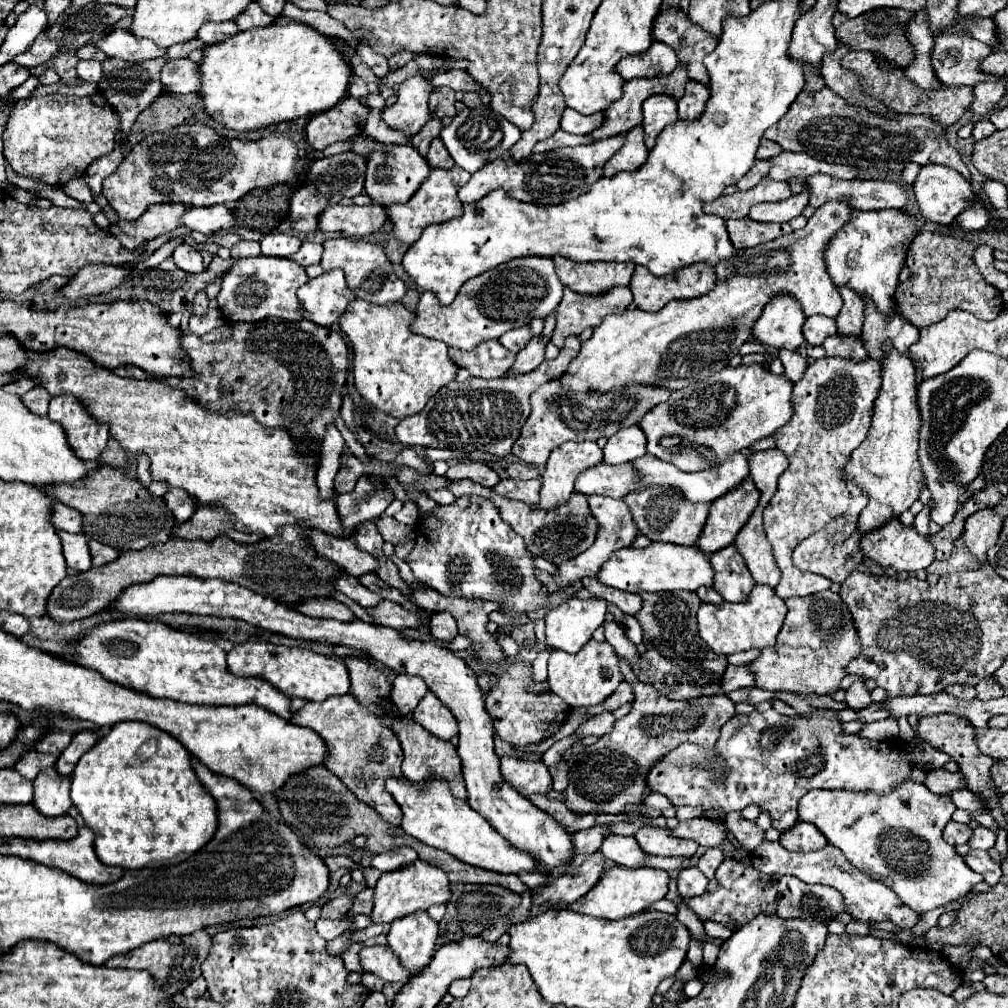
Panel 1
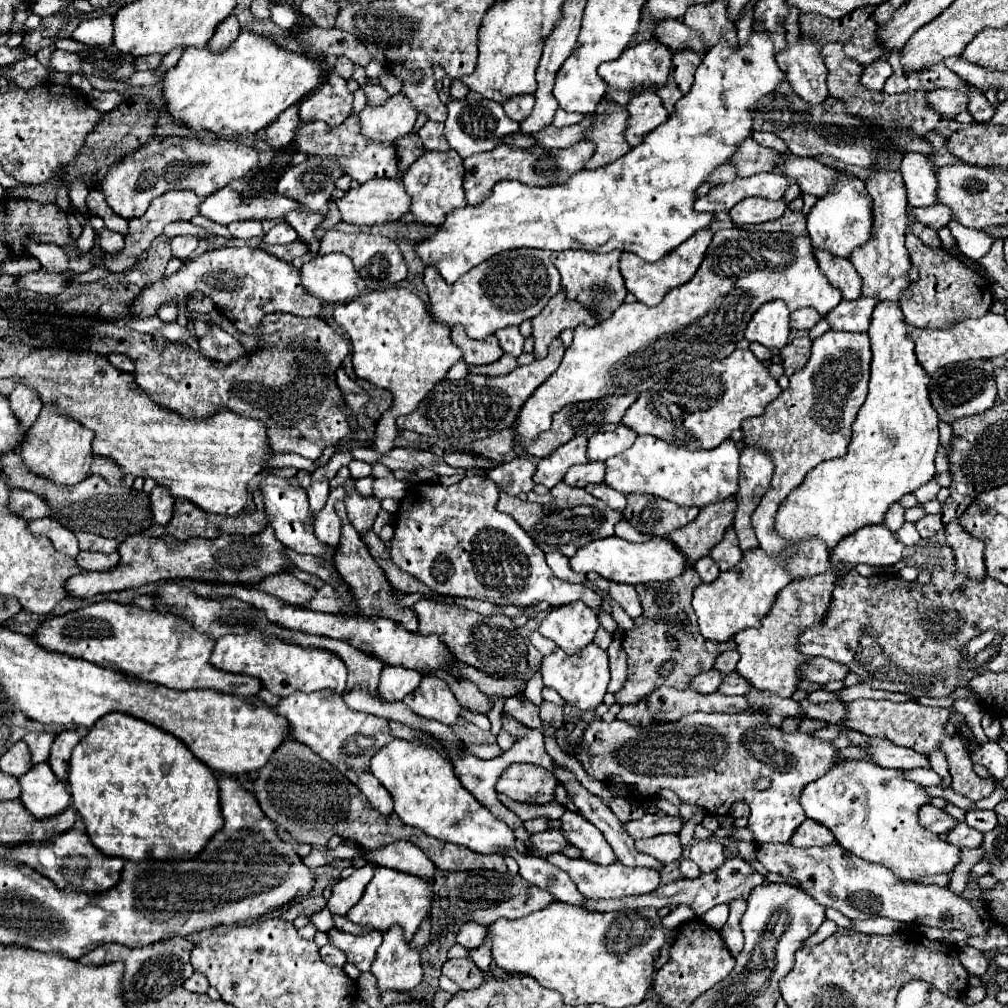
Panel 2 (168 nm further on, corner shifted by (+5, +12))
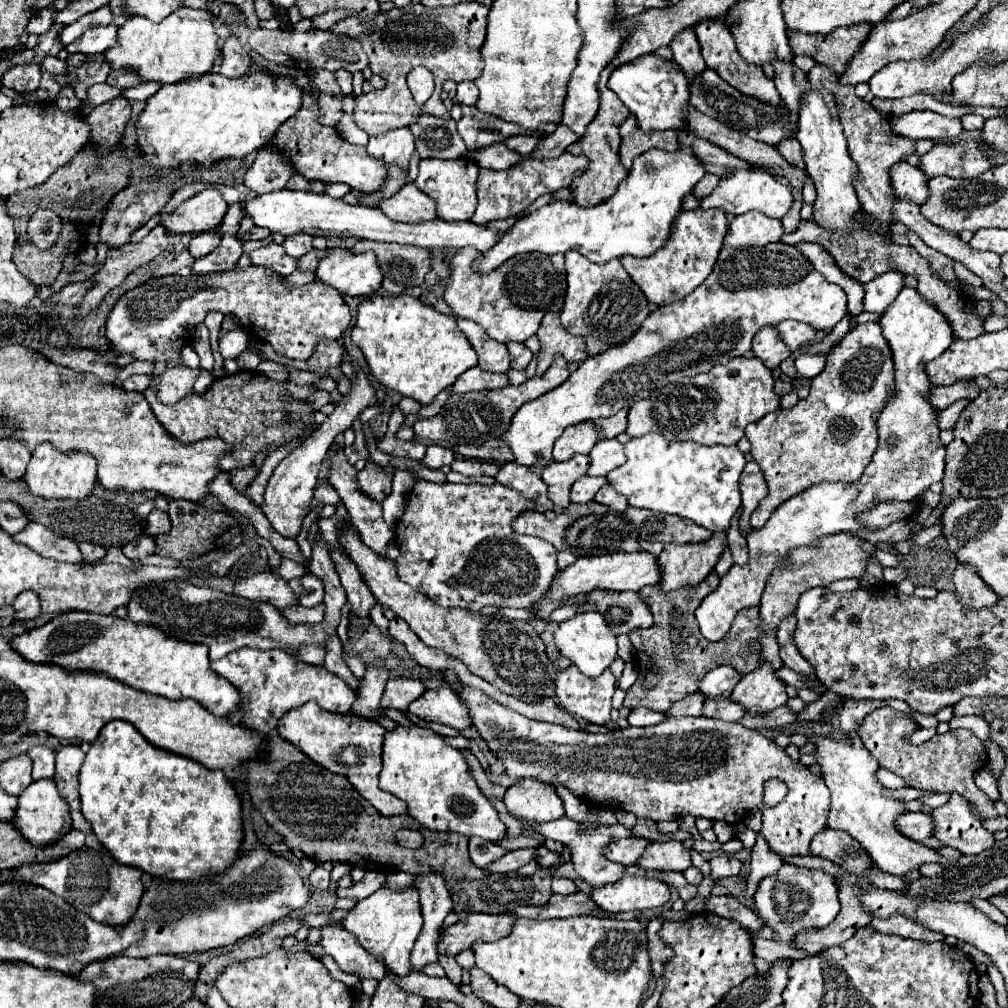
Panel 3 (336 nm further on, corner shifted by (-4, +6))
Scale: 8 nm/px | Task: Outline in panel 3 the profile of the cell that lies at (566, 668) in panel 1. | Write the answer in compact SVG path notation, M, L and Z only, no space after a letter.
M575 665L557 671L555 695L557 703L569 713L579 715L587 723L605 725L611 717L611 697L615 693L615 677L605 669L599 677L583 675Z

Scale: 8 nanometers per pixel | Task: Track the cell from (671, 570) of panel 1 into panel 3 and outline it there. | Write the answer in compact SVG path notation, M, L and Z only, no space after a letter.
M635 551L635 553L611 553L611 555L599 555L599 557L583 557L577 559L573 565L569 565L565 571L559 571L551 593L547 593L545 599L533 605L533 611L537 619L547 619L553 609L557 609L563 603L563 597L589 593L593 589L609 589L609 591L641 591L647 585L657 585L661 581L661 569L657 563L657 557L649 551Z

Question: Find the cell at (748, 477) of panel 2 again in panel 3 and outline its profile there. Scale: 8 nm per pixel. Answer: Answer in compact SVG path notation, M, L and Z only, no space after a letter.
M749 461L741 473L739 483L741 483L741 495L743 495L743 505L741 505L743 513L739 519L739 527L741 527L741 533L747 535L753 529L749 523L751 513L757 509L761 499L767 497L767 481L765 481L759 465L755 461Z

